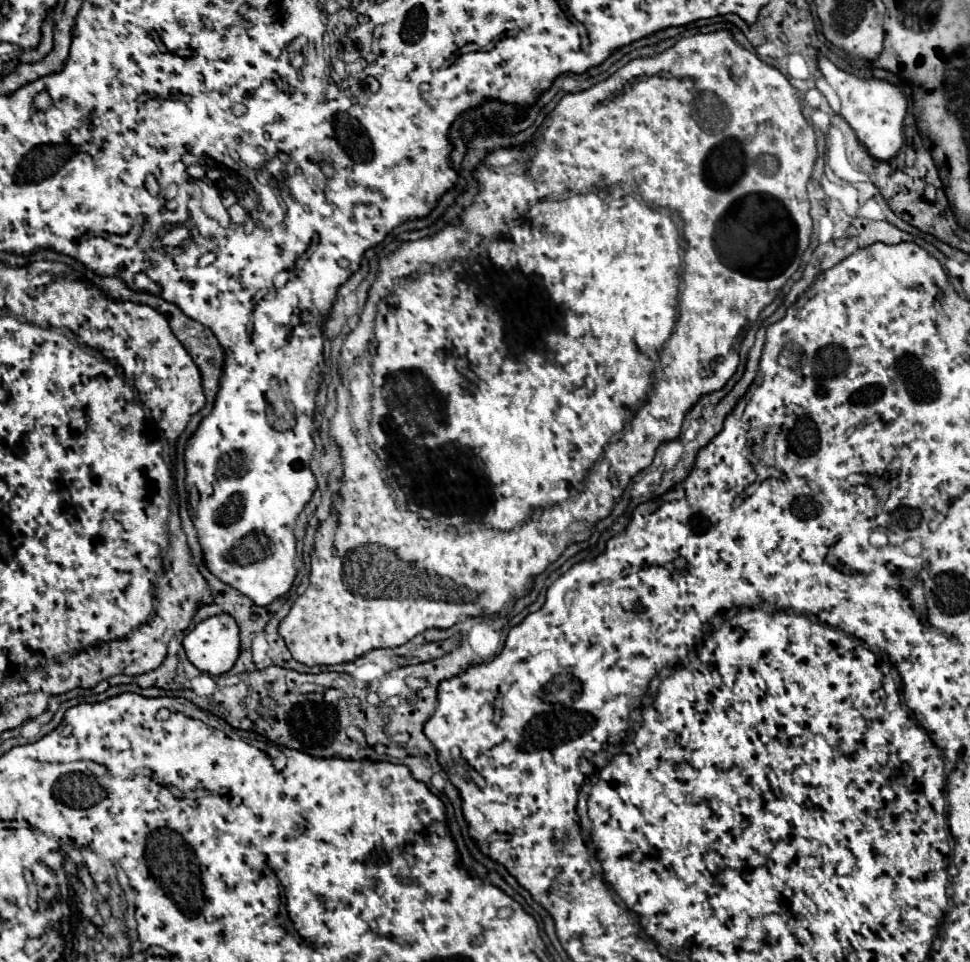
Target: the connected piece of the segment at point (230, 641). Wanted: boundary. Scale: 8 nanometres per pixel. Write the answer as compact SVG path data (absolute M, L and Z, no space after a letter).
M227 613L203 619L183 639L187 659L211 675L227 673L240 652L239 627Z

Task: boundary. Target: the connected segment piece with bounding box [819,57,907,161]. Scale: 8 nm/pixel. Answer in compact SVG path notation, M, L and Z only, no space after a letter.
M819 57L819 69L827 83L837 91L841 99L841 115L857 133L859 141L869 149L875 159L887 161L895 157L903 145L903 119L907 111L907 101L899 87L877 81L877 79L859 79L841 69L837 69L827 57Z

